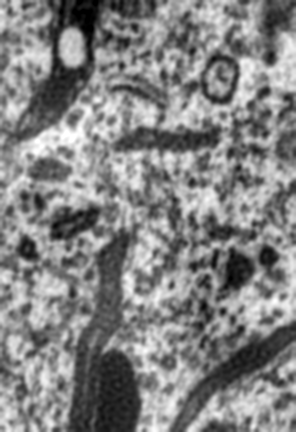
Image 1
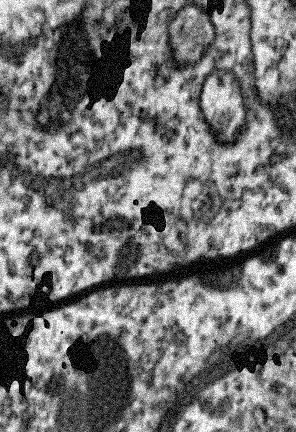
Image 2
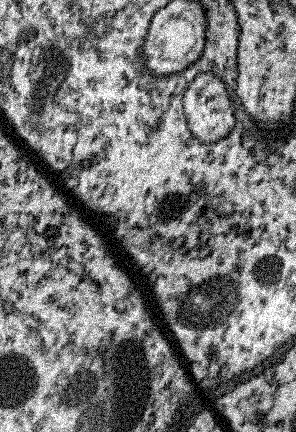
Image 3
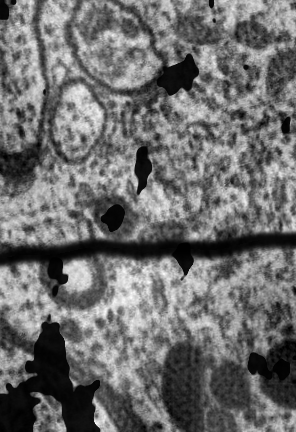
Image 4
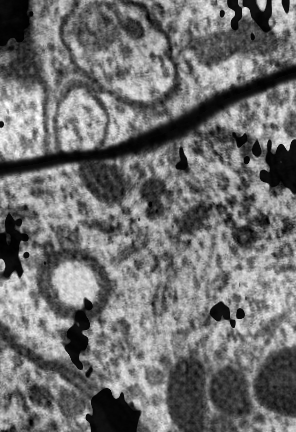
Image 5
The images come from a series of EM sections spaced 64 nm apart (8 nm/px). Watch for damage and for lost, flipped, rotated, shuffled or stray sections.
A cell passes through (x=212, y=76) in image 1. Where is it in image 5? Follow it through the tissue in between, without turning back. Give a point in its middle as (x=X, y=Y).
(x=81, y=122)

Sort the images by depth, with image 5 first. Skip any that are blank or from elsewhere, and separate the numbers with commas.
5, 4, 3, 2, 1

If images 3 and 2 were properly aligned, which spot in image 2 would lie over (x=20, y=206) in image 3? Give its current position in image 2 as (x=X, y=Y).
(x=5, y=231)

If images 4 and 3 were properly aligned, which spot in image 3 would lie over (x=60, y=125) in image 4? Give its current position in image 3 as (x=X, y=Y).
(x=227, y=117)

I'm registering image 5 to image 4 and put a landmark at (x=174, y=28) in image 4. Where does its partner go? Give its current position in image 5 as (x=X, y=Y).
(x=179, y=36)

